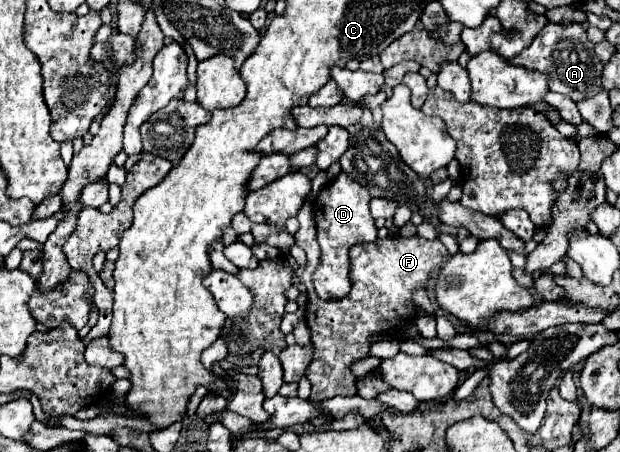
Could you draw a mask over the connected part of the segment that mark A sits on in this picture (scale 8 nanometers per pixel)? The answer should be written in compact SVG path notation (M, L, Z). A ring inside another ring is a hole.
M548 22L532 40L528 48L524 48L518 56L508 60L510 64L518 64L524 68L534 68L544 74L548 74L548 84L552 92L570 96L574 102L592 98L598 94L600 88L600 76L604 64L594 56L594 44L586 38L586 32L582 24L552 24Z

